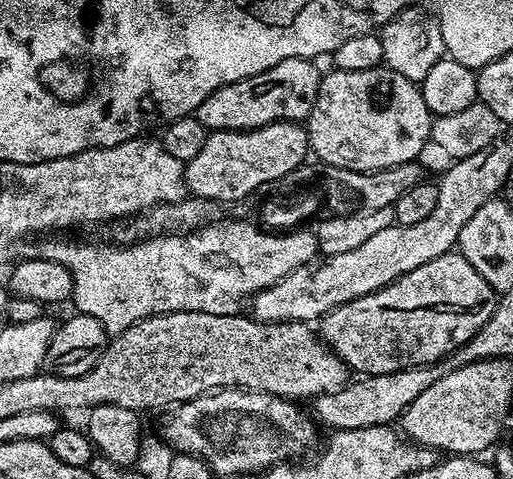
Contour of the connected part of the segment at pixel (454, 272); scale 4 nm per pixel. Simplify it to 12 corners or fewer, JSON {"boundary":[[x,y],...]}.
{"boundary":[[463,255],[323,316],[363,377],[438,363],[493,317]]}

